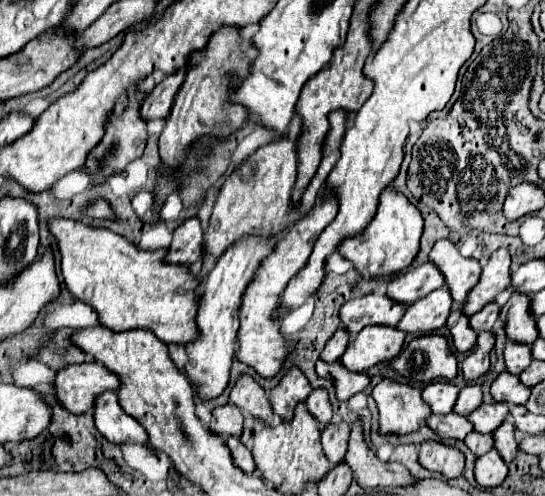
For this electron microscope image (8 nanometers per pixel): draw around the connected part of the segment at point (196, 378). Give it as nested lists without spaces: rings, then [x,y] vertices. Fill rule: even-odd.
[[[246,236],[238,240],[238,244],[230,246],[220,260],[216,262],[214,270],[208,274],[204,282],[202,296],[198,300],[196,312],[196,326],[198,338],[186,344],[188,360],[184,364],[184,374],[198,390],[200,400],[218,398],[230,382],[230,368],[234,358],[234,340],[238,330],[238,306],[242,300],[242,290],[254,278],[260,262],[272,252],[272,244],[276,238],[260,238],[260,236]]]

